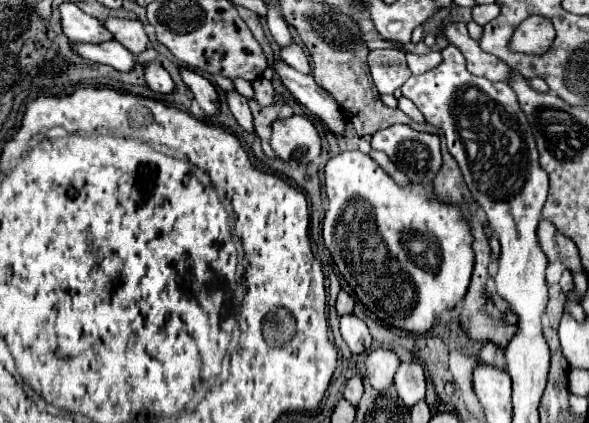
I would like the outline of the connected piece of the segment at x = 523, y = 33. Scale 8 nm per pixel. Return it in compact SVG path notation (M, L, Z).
M528 16L524 24L520 24L512 38L510 38L510 50L520 54L544 54L552 42L554 42L556 30L552 22L544 16Z

